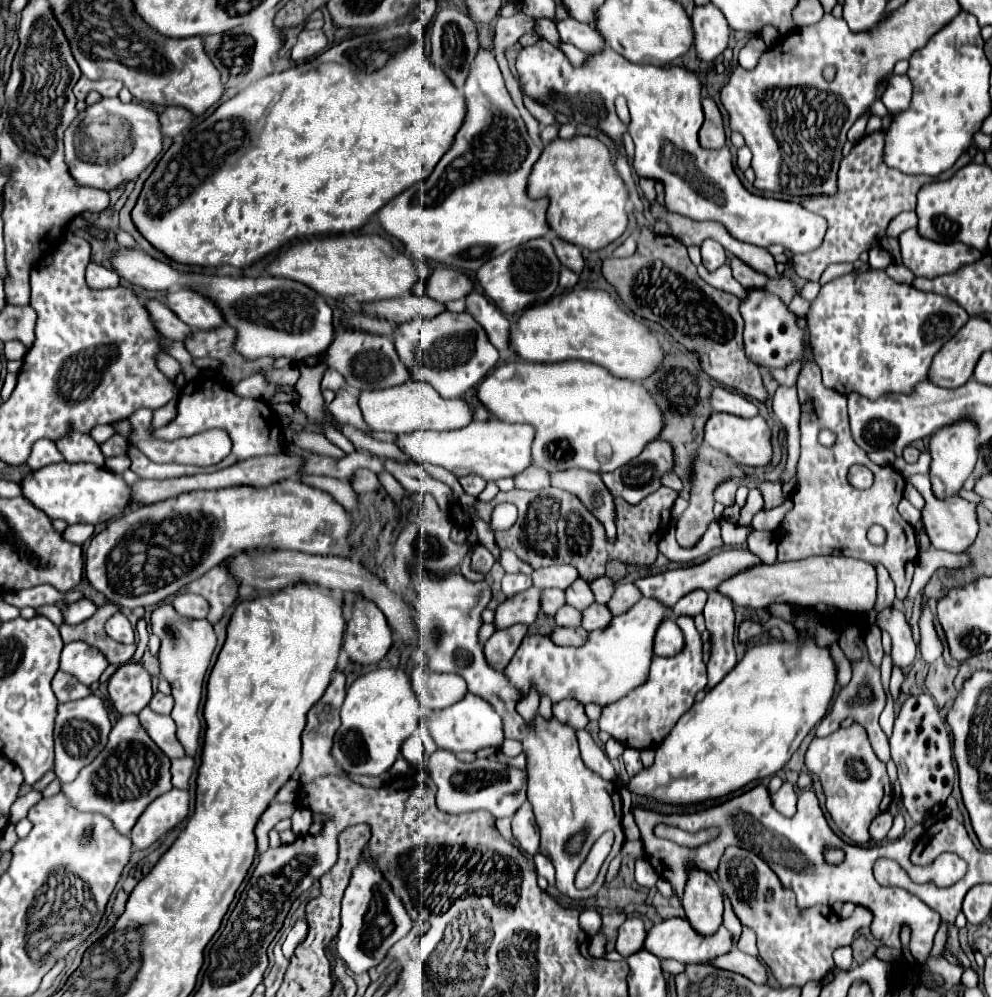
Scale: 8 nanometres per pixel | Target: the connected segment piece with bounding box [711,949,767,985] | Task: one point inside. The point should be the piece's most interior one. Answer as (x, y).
(747, 965)

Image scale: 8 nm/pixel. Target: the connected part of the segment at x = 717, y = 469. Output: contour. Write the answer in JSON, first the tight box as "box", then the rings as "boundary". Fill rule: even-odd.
{"box":[679,445,745,547],"boundary":[[[705,445],[697,451],[697,459],[695,459],[695,475],[693,475],[693,489],[691,489],[691,501],[687,511],[681,515],[679,519],[679,543],[683,547],[693,547],[697,543],[697,539],[701,539],[701,535],[705,533],[705,527],[715,519],[713,515],[713,491],[719,487],[719,483],[729,481],[729,479],[743,479],[745,471],[743,467],[739,467],[733,459],[729,459],[729,455]]]}

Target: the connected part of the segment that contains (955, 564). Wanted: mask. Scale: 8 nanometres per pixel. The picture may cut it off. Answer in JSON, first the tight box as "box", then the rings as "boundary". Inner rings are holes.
{"box":[909,549,971,597],"boundary":[[[929,549],[929,551],[921,551],[917,557],[917,565],[915,565],[915,577],[911,583],[911,591],[909,597],[915,597],[925,585],[927,579],[939,569],[939,567],[947,567],[947,569],[965,569],[971,565],[971,557],[967,553],[955,555],[955,553],[945,553],[945,551],[937,551],[937,549]]]}

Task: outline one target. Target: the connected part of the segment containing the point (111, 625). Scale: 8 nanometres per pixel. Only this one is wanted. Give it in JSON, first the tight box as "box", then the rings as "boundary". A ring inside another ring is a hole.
{"box":[105,613,135,643],"boundary":[[[115,613],[107,623],[105,623],[105,631],[111,639],[119,641],[119,643],[133,643],[135,635],[133,635],[133,625],[129,623],[129,619],[123,613]]]}

